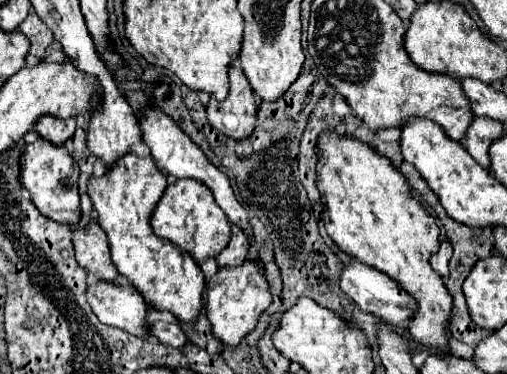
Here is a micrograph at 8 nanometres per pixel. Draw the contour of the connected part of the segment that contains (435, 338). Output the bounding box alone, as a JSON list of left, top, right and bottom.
[317,131,453,353]

